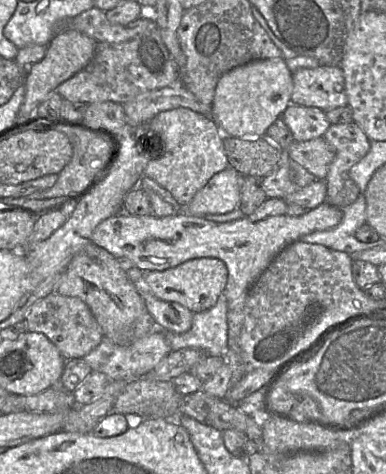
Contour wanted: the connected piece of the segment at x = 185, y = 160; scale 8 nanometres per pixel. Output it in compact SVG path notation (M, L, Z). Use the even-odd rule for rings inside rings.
M179 107L159 113L148 122L148 126L154 132L160 134L162 145L158 157L146 163L144 175L150 177L171 193L181 206L186 206L215 174L229 167L223 146L224 134L212 117L189 108Z

